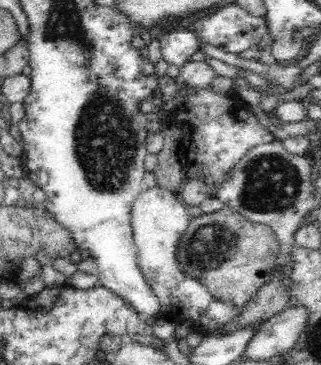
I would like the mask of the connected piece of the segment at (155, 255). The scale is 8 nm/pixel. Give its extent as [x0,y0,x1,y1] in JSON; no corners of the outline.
[131,185,243,335]

